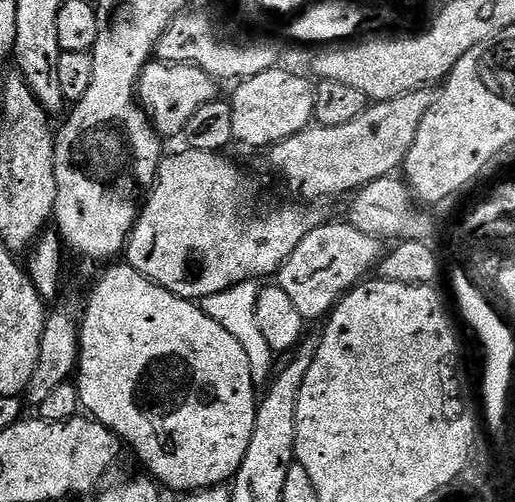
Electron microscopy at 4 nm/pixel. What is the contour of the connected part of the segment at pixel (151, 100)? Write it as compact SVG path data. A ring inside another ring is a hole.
M150 60L137 81L136 96L142 110L149 115L153 129L166 139L184 135L187 120L203 108L203 104L218 97L214 79L201 67L188 62ZM158 61L158 62L157 62ZM166 134L166 135L165 135Z

